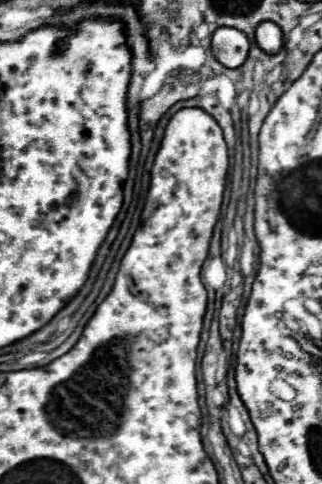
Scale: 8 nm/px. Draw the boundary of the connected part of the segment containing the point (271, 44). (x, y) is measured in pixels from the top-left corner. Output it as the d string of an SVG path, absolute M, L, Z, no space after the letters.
M261 22L255 32L257 46L267 54L277 54L283 48L283 32L273 22Z

